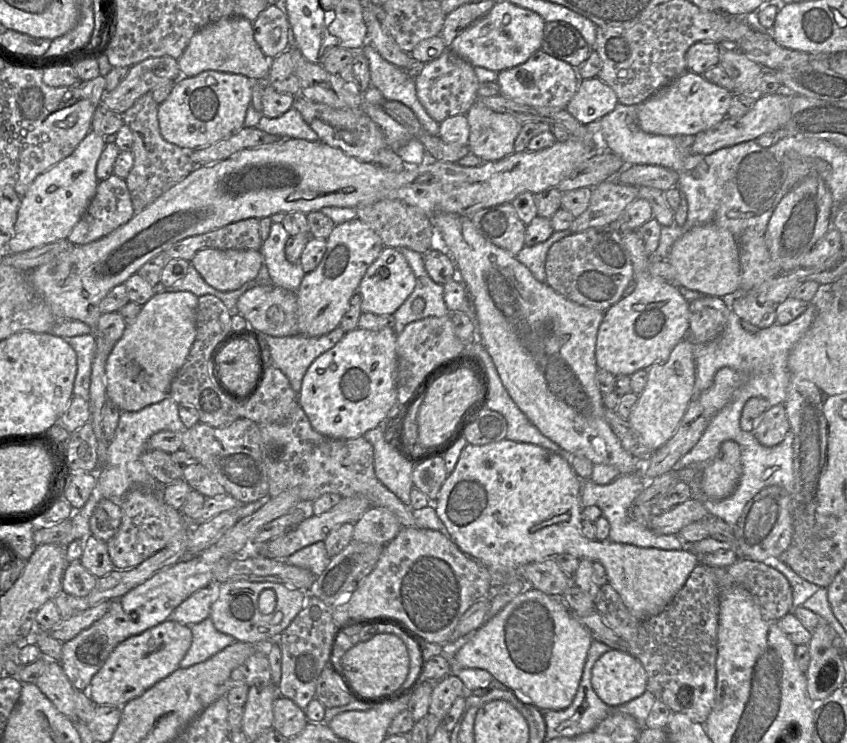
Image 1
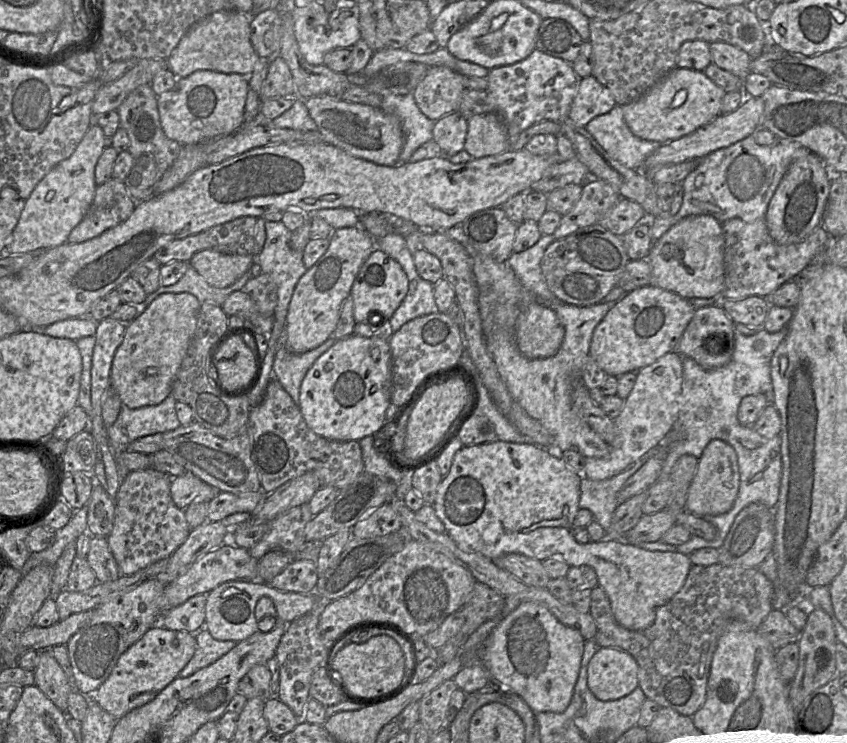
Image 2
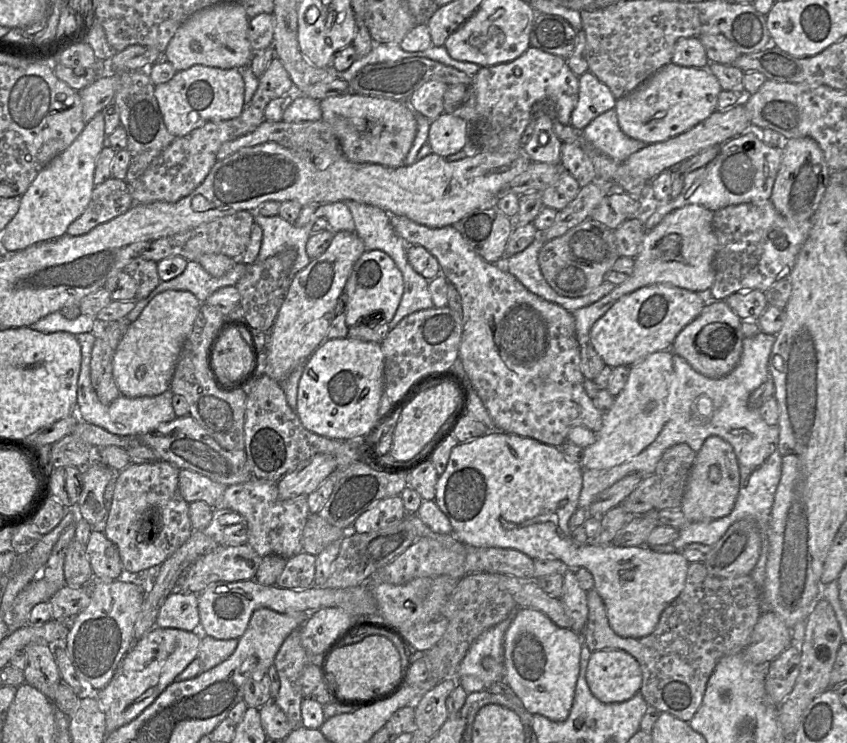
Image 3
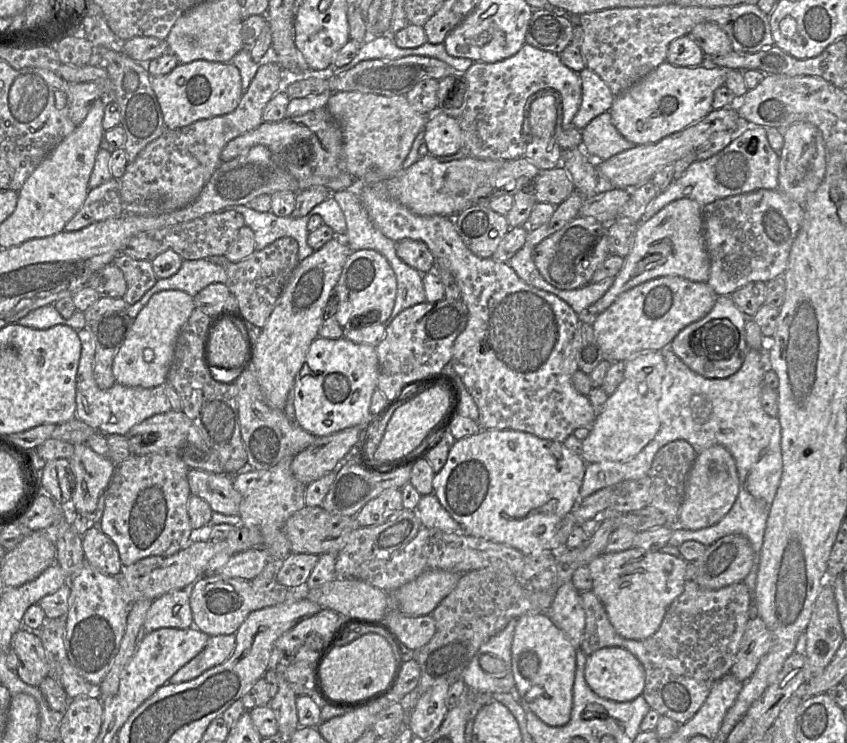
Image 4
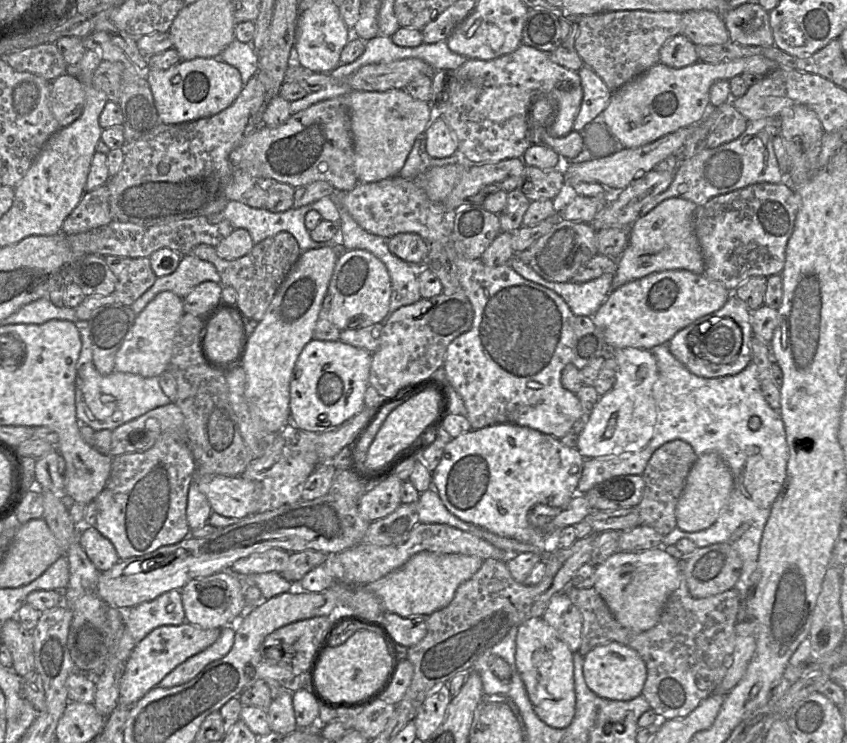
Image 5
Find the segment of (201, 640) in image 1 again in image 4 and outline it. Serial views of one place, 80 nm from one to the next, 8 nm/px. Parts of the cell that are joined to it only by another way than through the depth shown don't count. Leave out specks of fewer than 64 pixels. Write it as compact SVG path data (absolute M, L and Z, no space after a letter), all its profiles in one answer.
M235 634L209 636L202 651L180 668L167 683L178 684L198 677L204 671L226 661L235 645Z

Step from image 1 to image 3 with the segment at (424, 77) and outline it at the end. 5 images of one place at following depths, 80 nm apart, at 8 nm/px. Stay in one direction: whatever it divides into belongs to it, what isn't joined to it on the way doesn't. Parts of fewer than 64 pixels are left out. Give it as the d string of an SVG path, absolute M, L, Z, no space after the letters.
M438 80L425 82L409 98L410 107L429 120L437 118L444 113L443 97L448 87Z

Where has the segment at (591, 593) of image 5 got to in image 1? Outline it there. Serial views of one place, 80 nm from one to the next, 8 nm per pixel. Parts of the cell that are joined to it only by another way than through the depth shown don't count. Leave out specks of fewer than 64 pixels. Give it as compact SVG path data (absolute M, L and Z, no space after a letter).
M745 558L727 567L697 565L670 604L658 615L645 620L635 617L608 583L600 587L595 598L596 611L622 639L626 651L643 665L647 689L673 713L687 715L700 724L708 719L715 701L720 595L724 589L734 586L746 589L753 596L765 620L778 622L793 611L788 580L771 566Z

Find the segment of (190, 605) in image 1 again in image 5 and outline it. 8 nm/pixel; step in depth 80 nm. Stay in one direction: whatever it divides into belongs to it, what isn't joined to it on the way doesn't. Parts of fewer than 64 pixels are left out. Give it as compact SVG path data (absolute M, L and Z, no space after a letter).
M170 590L154 600L124 611L124 626L136 643L159 626L186 622L180 590Z

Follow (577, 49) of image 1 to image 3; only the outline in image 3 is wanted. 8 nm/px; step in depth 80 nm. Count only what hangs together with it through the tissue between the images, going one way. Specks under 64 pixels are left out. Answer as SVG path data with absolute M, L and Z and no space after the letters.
M537 13L530 45L567 60L576 45L577 31L562 17Z

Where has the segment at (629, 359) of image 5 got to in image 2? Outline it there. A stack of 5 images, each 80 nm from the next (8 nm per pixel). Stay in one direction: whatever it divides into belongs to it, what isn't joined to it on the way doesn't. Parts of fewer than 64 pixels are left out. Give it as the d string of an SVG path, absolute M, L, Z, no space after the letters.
M672 351L638 371L635 384L625 399L623 410L614 419L616 436L609 445L609 455L604 458L586 458L583 477L592 480L609 479L634 464L664 441L680 412L683 381L682 357L679 352Z

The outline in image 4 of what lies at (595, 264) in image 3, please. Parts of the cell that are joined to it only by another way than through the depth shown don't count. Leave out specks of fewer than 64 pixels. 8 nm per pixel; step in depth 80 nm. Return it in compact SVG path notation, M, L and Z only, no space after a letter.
M577 216L534 247L533 260L541 276L560 290L573 290L591 283L595 270L610 255L607 225Z

